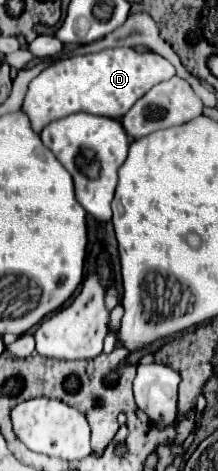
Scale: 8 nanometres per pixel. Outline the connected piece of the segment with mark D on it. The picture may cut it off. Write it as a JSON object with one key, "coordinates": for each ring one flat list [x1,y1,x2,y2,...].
{"coordinates":[[130,47,104,49,100,53,78,55,74,59,62,61,60,65,52,65,52,69,40,73,28,87,22,107,24,113,28,113,32,129,36,133,40,133,42,127,50,121,62,119,76,111,120,119,146,91,174,75,176,71,172,63,152,51,140,53]]}

